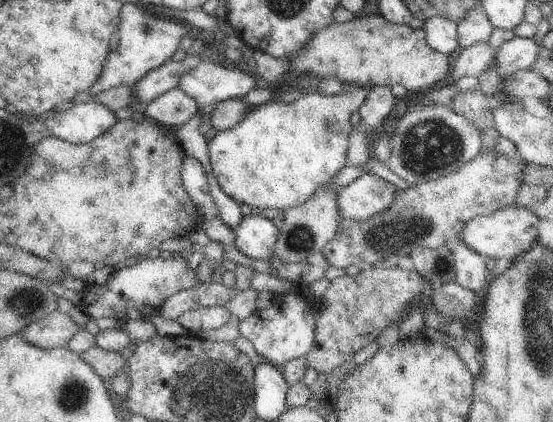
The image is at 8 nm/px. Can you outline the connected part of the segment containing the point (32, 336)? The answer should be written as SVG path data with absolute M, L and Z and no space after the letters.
M57 310L26 326L22 337L36 347L56 349L65 347L79 327L67 313Z

